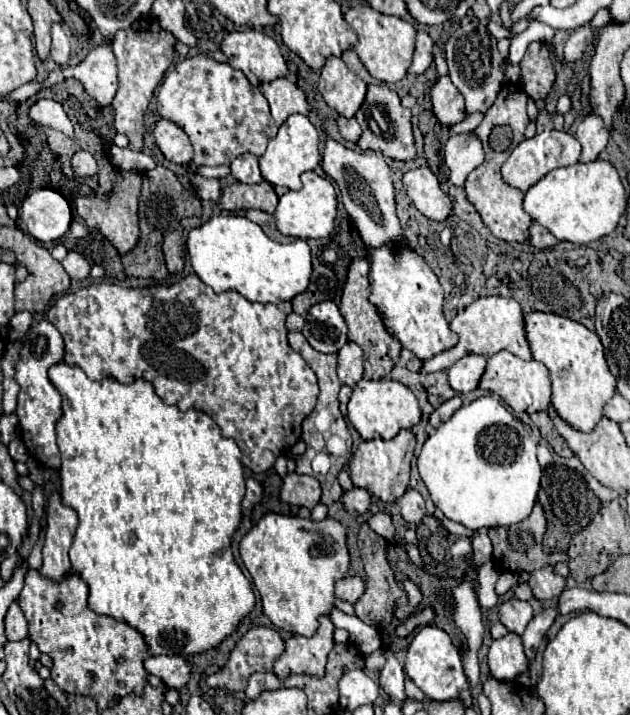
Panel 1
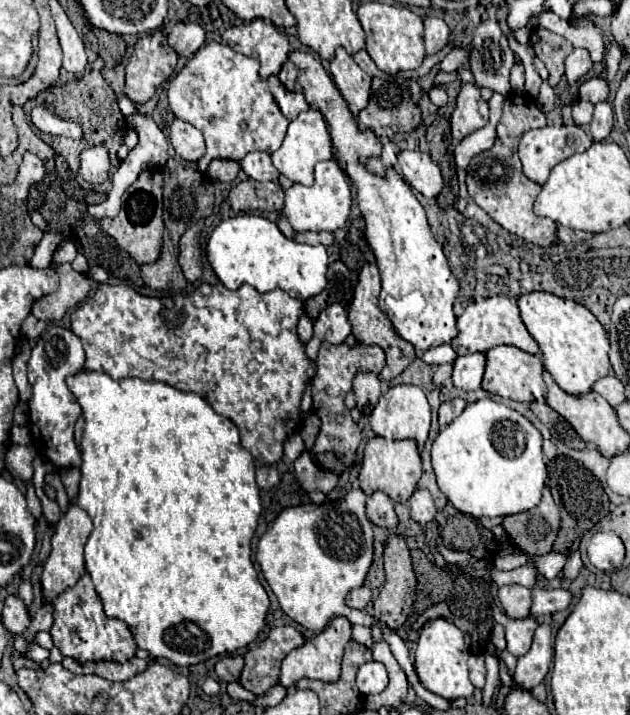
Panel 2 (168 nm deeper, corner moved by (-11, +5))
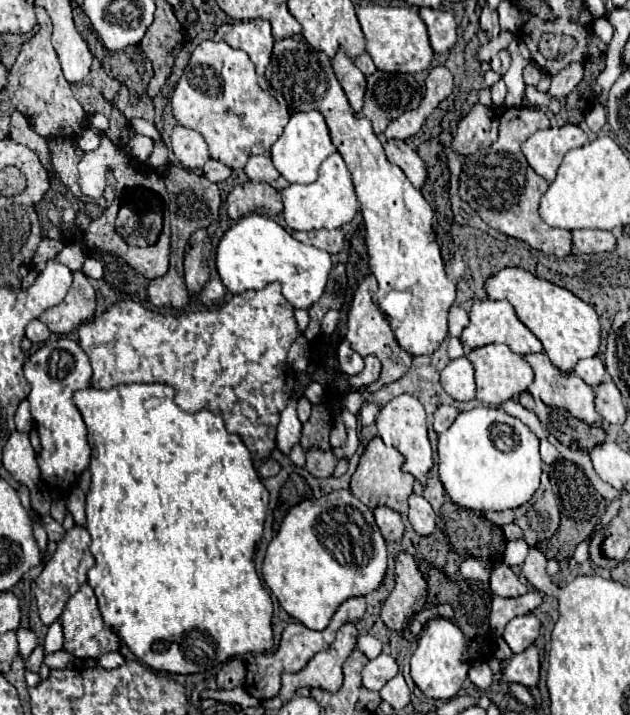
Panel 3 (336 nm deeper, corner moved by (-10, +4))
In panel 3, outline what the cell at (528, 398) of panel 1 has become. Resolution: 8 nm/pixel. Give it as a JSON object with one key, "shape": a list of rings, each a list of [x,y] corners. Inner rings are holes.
{"shape":[[[492,343],[472,349],[468,353],[468,359],[476,369],[476,397],[488,405],[500,405],[508,399],[518,399],[534,381],[534,371],[526,363],[526,359],[518,353],[512,353],[506,345]]]}

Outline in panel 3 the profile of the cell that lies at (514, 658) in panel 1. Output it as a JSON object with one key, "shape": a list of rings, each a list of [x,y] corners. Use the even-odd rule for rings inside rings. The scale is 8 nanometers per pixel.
{"shape":[[[528,613],[522,617],[514,617],[504,631],[504,641],[508,643],[508,647],[512,649],[512,653],[522,653],[524,649],[528,649],[540,631],[540,621]]]}

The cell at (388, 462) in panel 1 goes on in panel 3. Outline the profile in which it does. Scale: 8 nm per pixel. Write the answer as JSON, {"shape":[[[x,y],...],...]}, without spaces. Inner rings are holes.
{"shape":[[[374,437],[366,445],[366,449],[360,457],[358,469],[350,481],[350,491],[370,509],[376,509],[378,505],[386,505],[398,513],[406,513],[408,497],[412,495],[412,487],[414,487],[416,479],[414,479],[414,475],[404,473],[402,465],[404,465],[404,455],[396,447],[386,447],[380,437]]]}

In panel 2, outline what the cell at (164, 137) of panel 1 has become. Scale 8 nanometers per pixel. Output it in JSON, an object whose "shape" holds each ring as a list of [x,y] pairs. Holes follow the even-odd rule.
{"shape":[[[173,120],[171,124],[171,144],[175,148],[175,152],[183,158],[183,160],[189,160],[189,162],[197,162],[205,156],[205,142],[203,142],[203,134],[183,122],[183,120]]]}

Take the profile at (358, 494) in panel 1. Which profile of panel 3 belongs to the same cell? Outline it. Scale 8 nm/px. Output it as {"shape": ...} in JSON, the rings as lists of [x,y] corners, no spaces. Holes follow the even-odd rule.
{"shape":[[[376,507],[374,519],[376,519],[376,525],[386,541],[400,541],[402,539],[404,523],[402,523],[402,517],[398,511],[394,511],[390,507]]]}

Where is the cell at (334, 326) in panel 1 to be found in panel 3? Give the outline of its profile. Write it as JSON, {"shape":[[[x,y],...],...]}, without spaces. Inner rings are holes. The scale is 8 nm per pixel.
{"shape":[[[330,309],[330,311],[324,315],[324,319],[322,319],[322,333],[332,335],[334,329],[336,329],[336,325],[338,325],[338,311],[336,311],[336,309]]]}

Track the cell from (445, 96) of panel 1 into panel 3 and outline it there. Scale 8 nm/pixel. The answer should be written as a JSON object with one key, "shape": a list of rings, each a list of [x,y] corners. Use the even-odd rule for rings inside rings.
{"shape":[[[474,103],[470,111],[460,119],[452,147],[460,155],[470,155],[494,143],[496,137],[498,137],[498,113],[482,103]]]}

